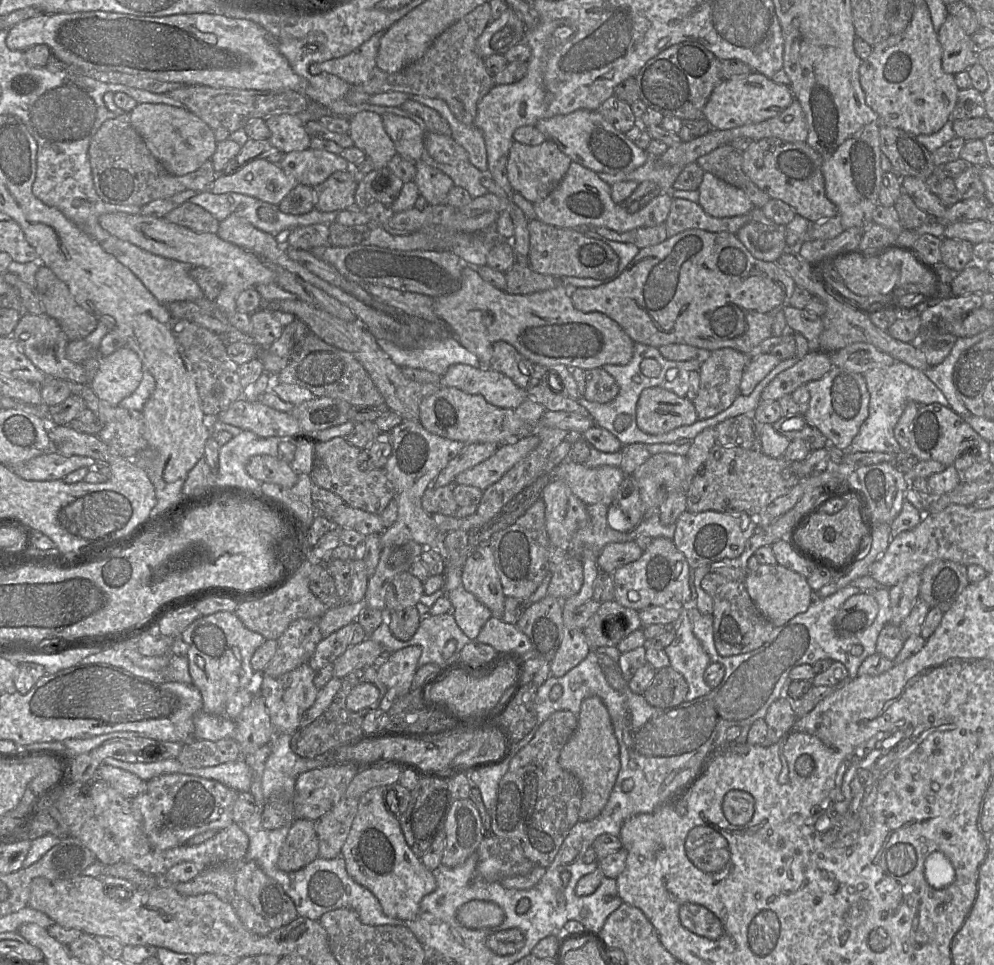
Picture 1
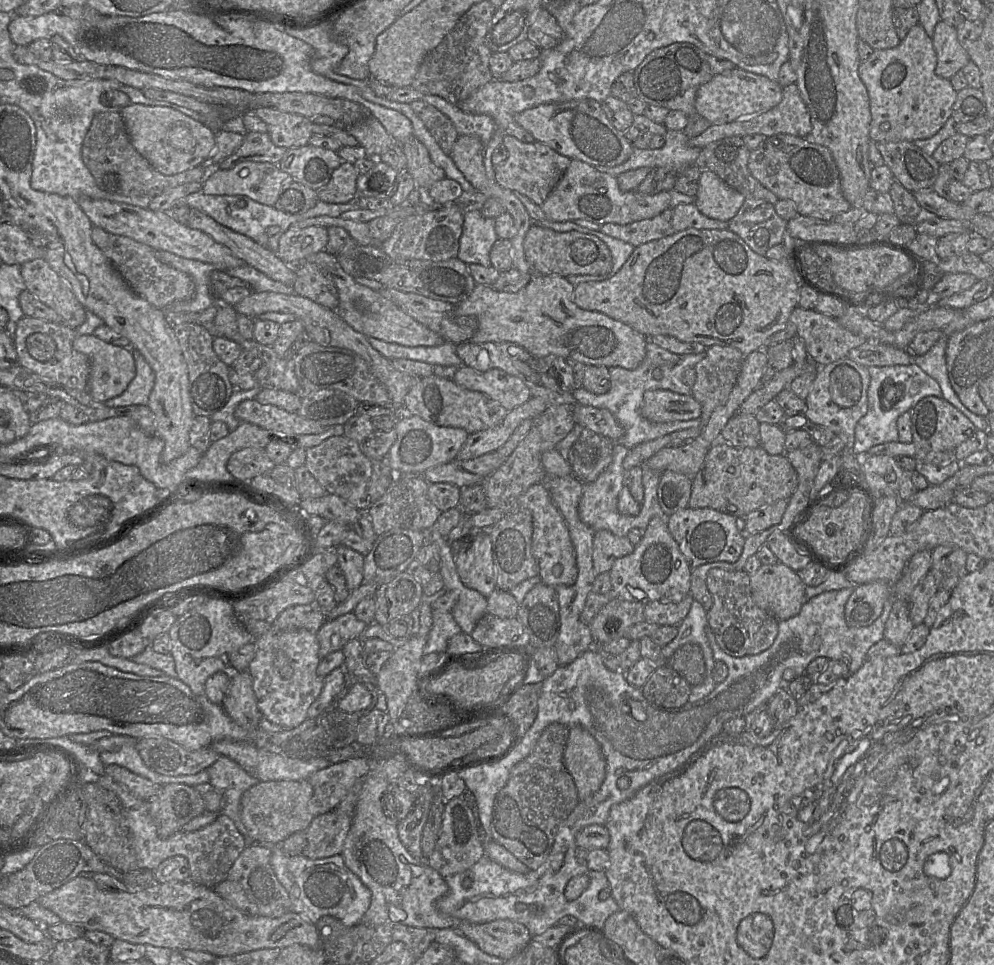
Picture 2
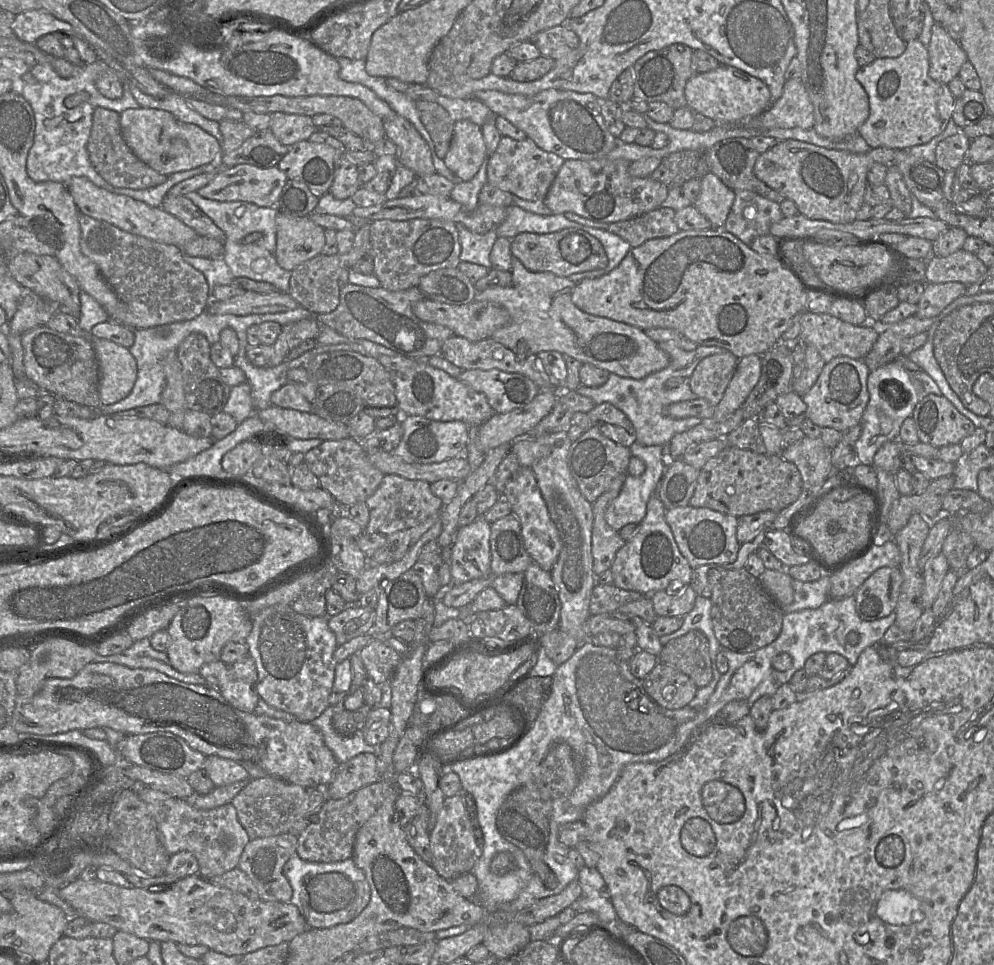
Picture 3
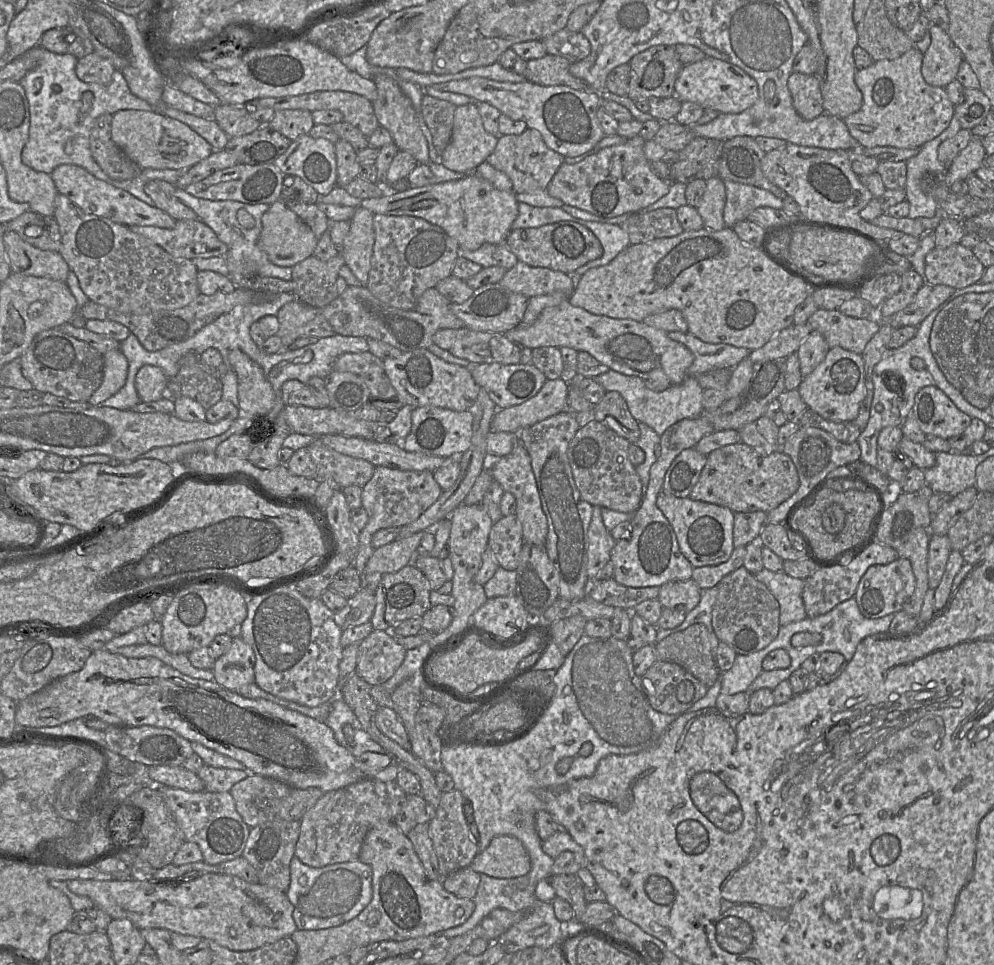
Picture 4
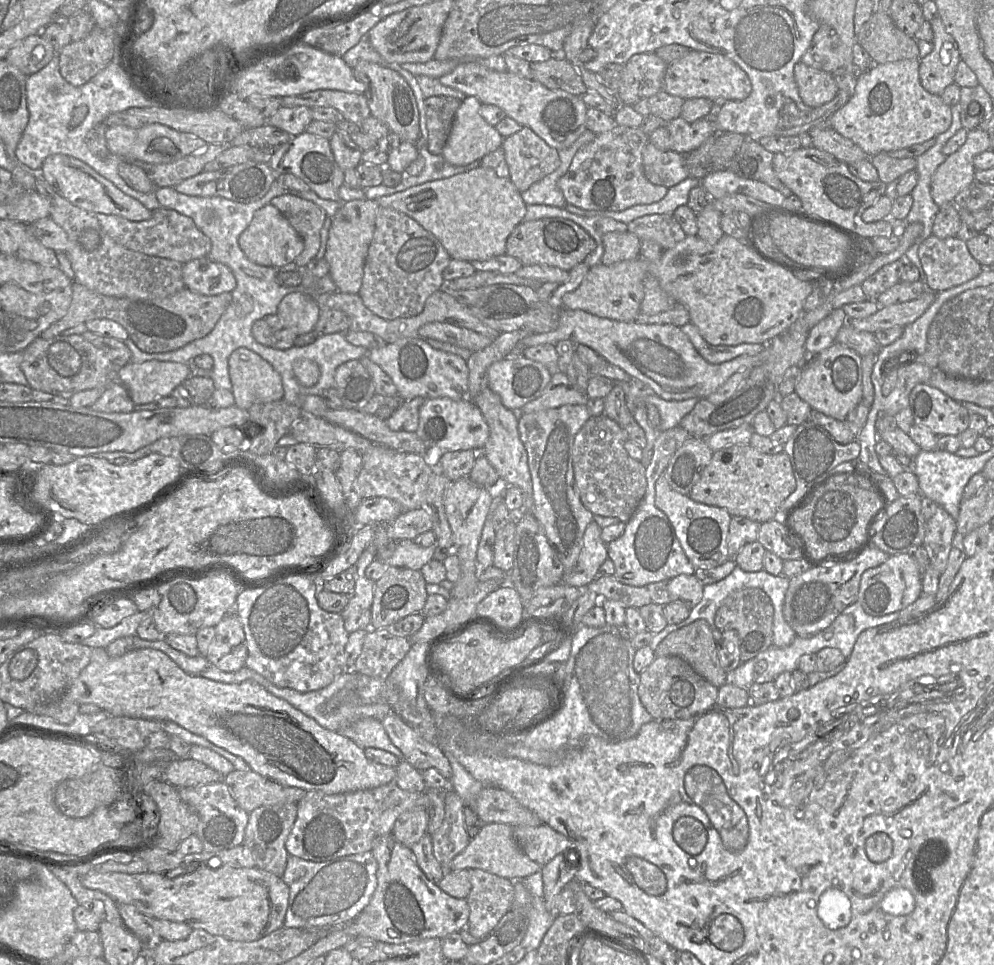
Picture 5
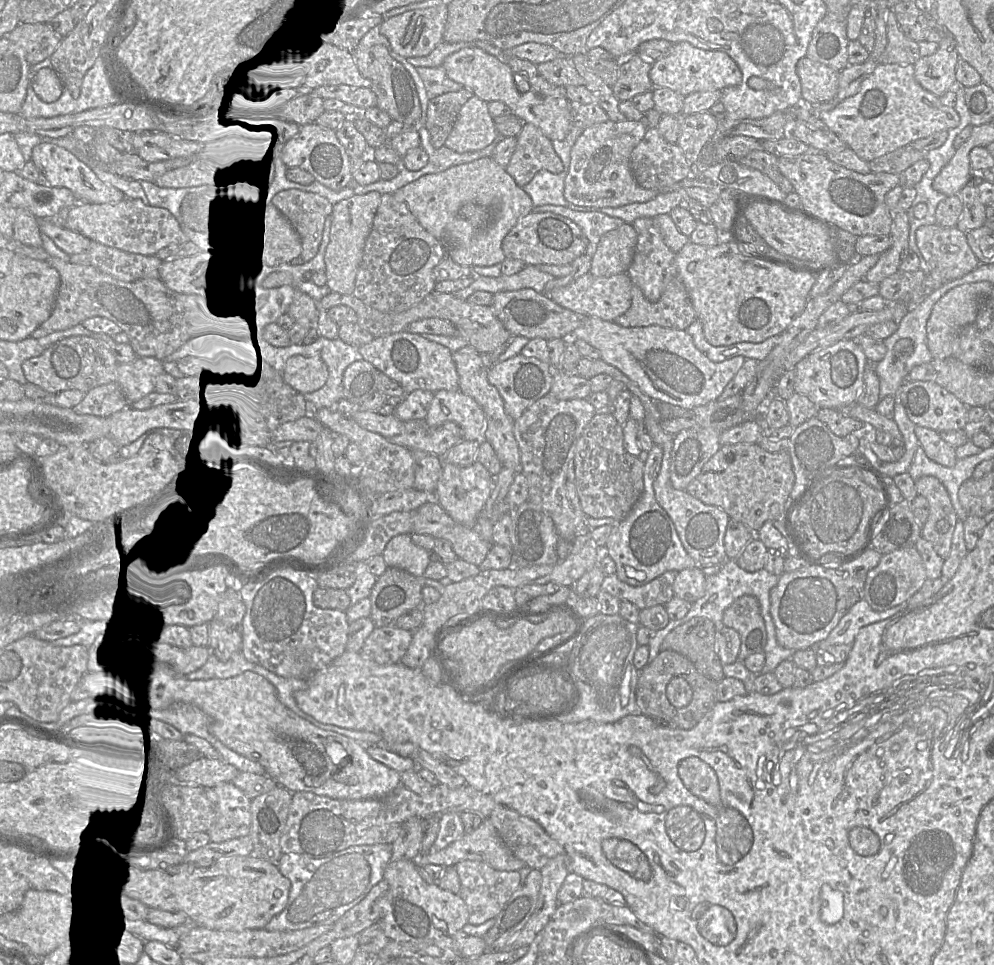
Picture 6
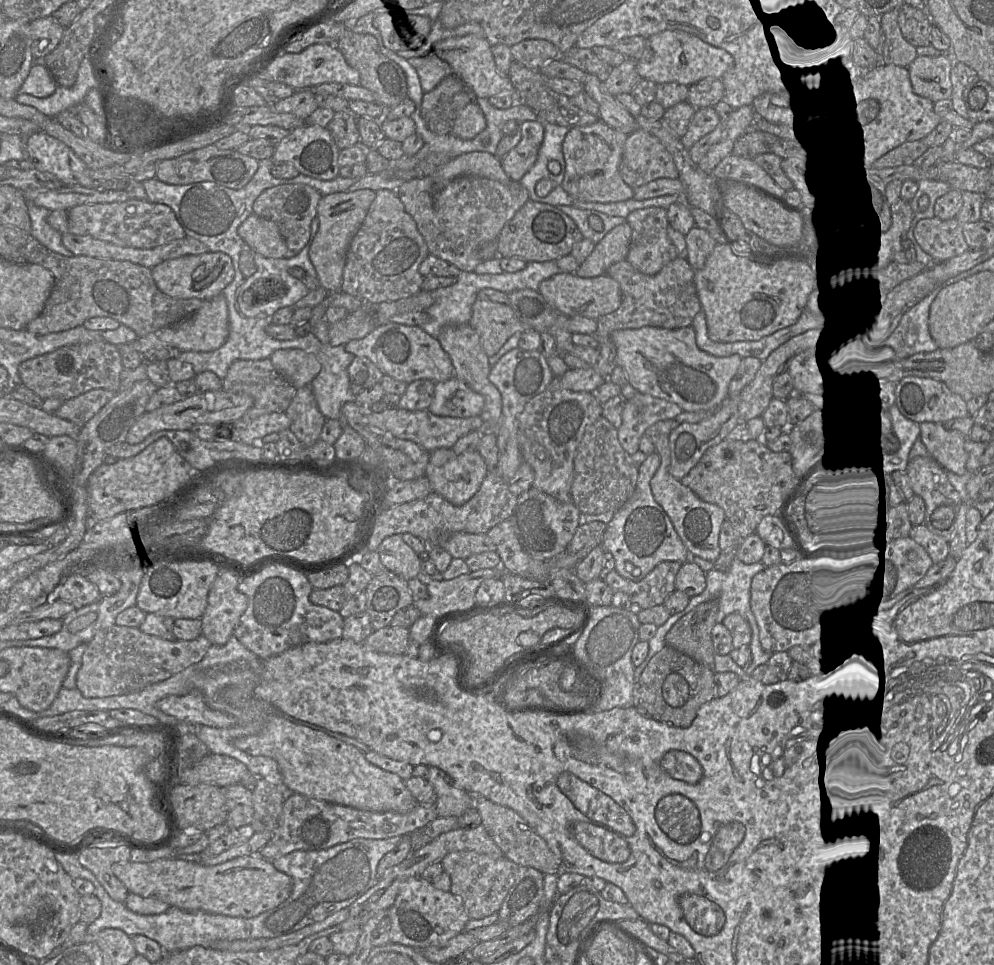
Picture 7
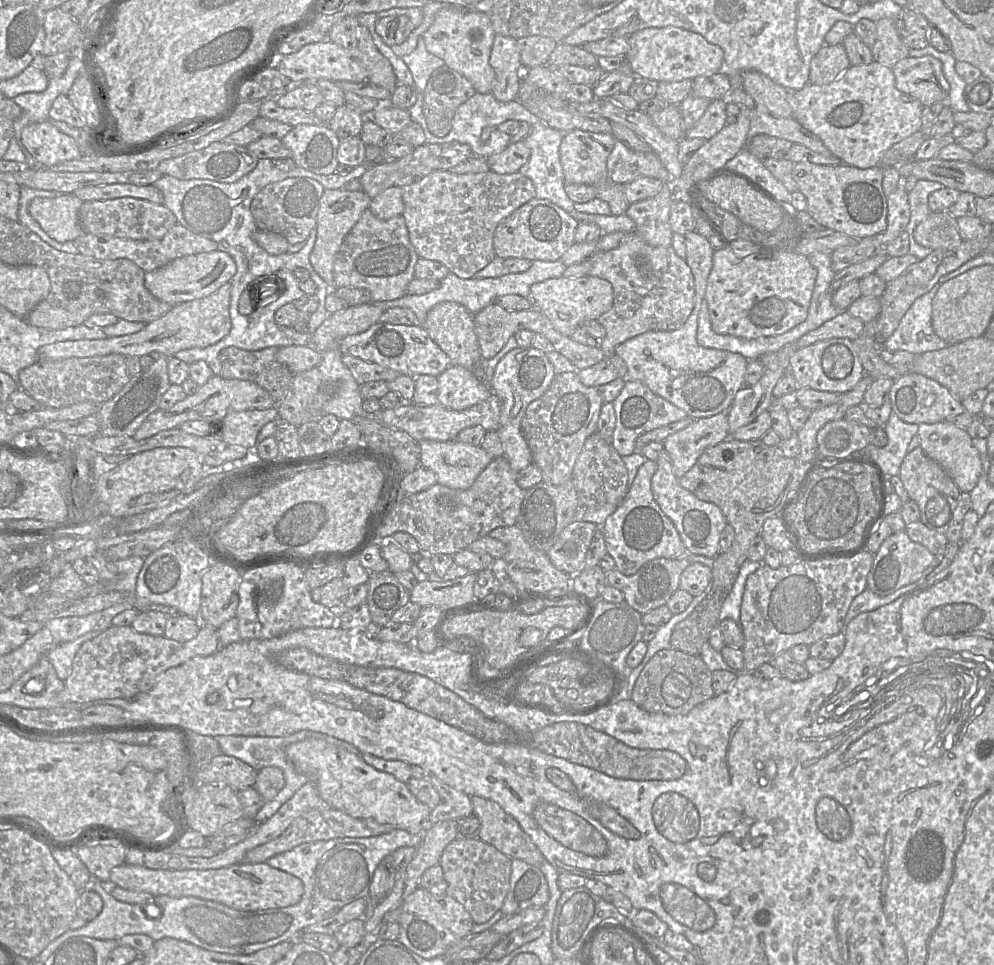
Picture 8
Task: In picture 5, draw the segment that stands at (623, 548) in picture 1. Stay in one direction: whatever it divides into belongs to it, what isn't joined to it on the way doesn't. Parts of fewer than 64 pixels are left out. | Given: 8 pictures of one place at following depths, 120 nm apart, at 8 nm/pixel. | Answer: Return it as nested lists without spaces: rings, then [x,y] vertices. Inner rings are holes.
[[[592,520],[583,535],[582,548],[571,571],[565,571],[563,583],[586,588],[598,576],[599,567],[607,559],[607,544],[601,539],[602,528]]]

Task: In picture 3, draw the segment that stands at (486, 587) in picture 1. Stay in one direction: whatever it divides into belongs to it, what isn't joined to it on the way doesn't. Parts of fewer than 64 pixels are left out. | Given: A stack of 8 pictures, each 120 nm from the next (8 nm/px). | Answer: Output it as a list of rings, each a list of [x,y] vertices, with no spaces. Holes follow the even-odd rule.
[[[480,515],[471,524],[458,528],[450,559],[454,584],[490,575],[490,528],[491,524]]]

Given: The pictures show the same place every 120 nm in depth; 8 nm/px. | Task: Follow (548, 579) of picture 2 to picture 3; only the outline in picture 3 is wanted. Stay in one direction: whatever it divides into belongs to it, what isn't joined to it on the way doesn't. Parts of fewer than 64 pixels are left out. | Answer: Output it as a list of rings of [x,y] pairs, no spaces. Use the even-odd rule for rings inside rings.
[[[521,467],[506,484],[502,497],[511,505],[512,514],[521,525],[525,548],[532,560],[542,569],[551,571],[561,549],[558,530],[549,516],[538,482],[531,467]]]

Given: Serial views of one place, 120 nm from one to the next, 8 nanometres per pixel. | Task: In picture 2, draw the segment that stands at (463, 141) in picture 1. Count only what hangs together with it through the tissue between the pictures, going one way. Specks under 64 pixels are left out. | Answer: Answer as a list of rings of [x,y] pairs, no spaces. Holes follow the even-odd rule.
[[[423,95],[422,99],[443,114],[454,124],[457,133],[477,137],[484,147],[490,142],[495,131],[495,123],[488,115],[469,114],[462,111],[457,105],[436,95]]]

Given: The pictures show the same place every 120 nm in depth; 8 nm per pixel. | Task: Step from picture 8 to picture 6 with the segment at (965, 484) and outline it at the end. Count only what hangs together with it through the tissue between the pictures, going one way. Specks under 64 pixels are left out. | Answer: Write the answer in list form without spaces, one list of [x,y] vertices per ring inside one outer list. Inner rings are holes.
[[[915,425],[914,433],[927,457],[945,467],[953,467],[957,461],[954,447],[946,443],[940,434],[932,429]]]

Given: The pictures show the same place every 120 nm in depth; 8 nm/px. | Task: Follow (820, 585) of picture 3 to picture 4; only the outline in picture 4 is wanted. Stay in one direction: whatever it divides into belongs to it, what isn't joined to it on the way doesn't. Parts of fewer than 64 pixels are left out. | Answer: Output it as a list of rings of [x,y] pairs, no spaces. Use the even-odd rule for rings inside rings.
[[[763,568],[753,574],[773,594],[780,606],[780,626],[801,621],[807,617],[802,599],[804,580],[793,578],[783,571],[773,572]]]

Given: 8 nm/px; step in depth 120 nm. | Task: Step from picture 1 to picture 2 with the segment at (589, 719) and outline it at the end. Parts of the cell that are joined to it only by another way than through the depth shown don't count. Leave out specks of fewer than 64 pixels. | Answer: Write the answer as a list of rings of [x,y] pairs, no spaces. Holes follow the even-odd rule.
[[[570,727],[564,764],[574,778],[580,801],[600,789],[606,776],[606,760],[600,744],[585,728]]]

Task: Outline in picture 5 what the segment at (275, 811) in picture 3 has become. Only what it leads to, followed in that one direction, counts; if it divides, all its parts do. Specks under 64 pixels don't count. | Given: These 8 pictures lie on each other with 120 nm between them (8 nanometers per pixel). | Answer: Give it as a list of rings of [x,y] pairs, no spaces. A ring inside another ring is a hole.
[[[233,770],[223,778],[237,804],[250,813],[261,806],[295,803],[307,791],[281,785],[254,771]]]

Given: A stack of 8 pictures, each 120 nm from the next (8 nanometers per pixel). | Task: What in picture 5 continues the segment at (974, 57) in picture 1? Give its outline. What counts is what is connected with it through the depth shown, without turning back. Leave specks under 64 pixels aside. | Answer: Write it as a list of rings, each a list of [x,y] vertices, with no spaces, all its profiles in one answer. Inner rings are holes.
[[[937,15],[931,22],[934,32],[934,49],[920,59],[919,77],[925,90],[941,96],[943,91],[955,83],[957,67],[961,59],[955,39],[946,31]]]

